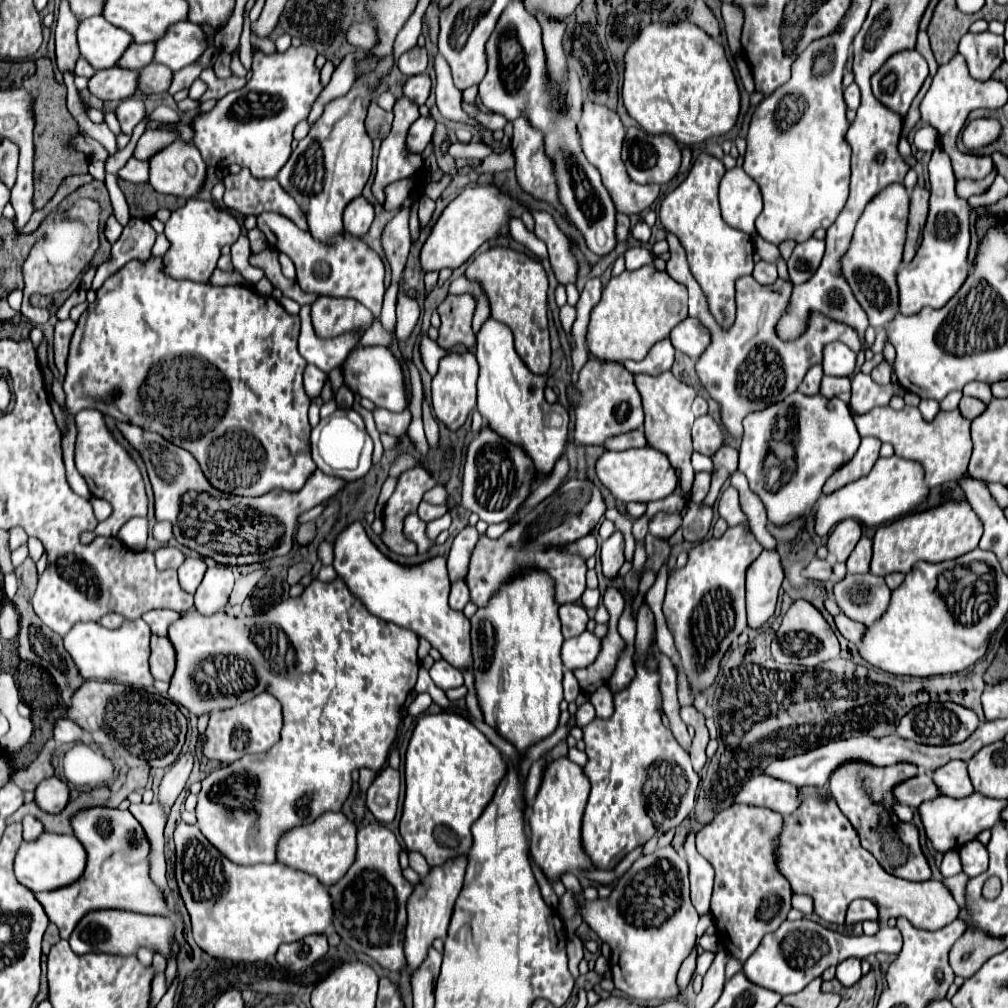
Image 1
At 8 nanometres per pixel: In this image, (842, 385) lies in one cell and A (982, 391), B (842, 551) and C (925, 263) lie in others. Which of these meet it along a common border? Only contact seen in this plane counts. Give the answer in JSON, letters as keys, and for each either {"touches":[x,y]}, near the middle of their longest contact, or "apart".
{"A":"apart","B":"apart","C":"apart"}

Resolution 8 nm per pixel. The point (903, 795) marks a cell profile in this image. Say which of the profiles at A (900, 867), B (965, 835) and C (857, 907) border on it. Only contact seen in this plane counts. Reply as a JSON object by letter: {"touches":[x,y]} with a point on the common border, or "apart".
{"A":{"touches":[900,782]},"B":{"touches":[928,800]},"C":"apart"}

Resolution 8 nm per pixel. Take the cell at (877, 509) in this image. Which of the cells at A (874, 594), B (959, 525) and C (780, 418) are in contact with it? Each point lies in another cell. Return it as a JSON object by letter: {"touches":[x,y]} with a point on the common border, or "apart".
{"A":"apart","B":{"touches":[898,518]},"C":{"touches":[816,502]}}

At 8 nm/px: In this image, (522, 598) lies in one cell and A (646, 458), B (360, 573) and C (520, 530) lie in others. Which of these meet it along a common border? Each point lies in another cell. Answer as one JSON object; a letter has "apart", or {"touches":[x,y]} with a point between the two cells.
{"A":"apart","B":{"touches":[470,643]},"C":{"touches":[519,577]}}

